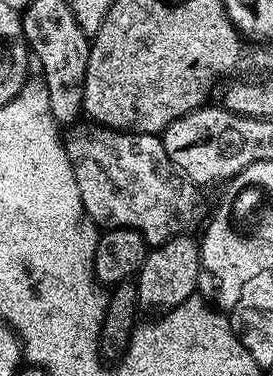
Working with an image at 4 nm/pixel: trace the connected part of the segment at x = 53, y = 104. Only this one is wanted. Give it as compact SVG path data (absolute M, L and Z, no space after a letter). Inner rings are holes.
M75 21L68 23L28 23L26 35L30 40L30 51L44 66L42 78L50 93L50 113L57 122L64 123L70 115L81 112L84 102L83 81L88 68L89 36L84 35ZM32 38L32 43L31 43Z

